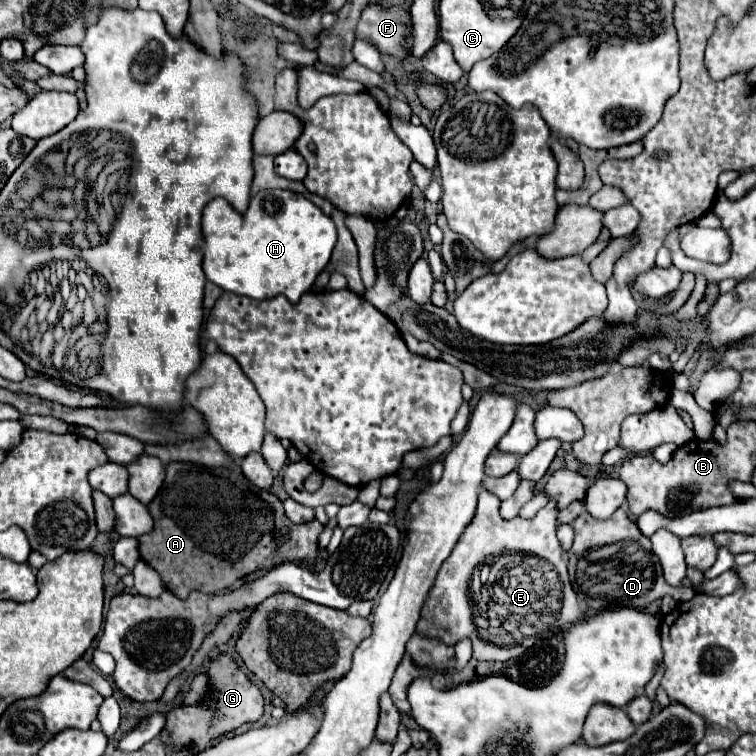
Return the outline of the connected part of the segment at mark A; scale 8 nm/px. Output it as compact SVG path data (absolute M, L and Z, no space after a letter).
M170 463L166 465L164 485L148 505L148 511L154 517L154 531L138 537L140 557L162 575L166 589L180 599L186 599L194 589L216 593L222 591L222 587L232 585L236 581L236 565L242 565L248 573L248 551L252 551L252 547L318 547L318 535L324 529L316 519L304 525L292 523L284 515L280 499L248 481L240 467L210 469L194 463Z

